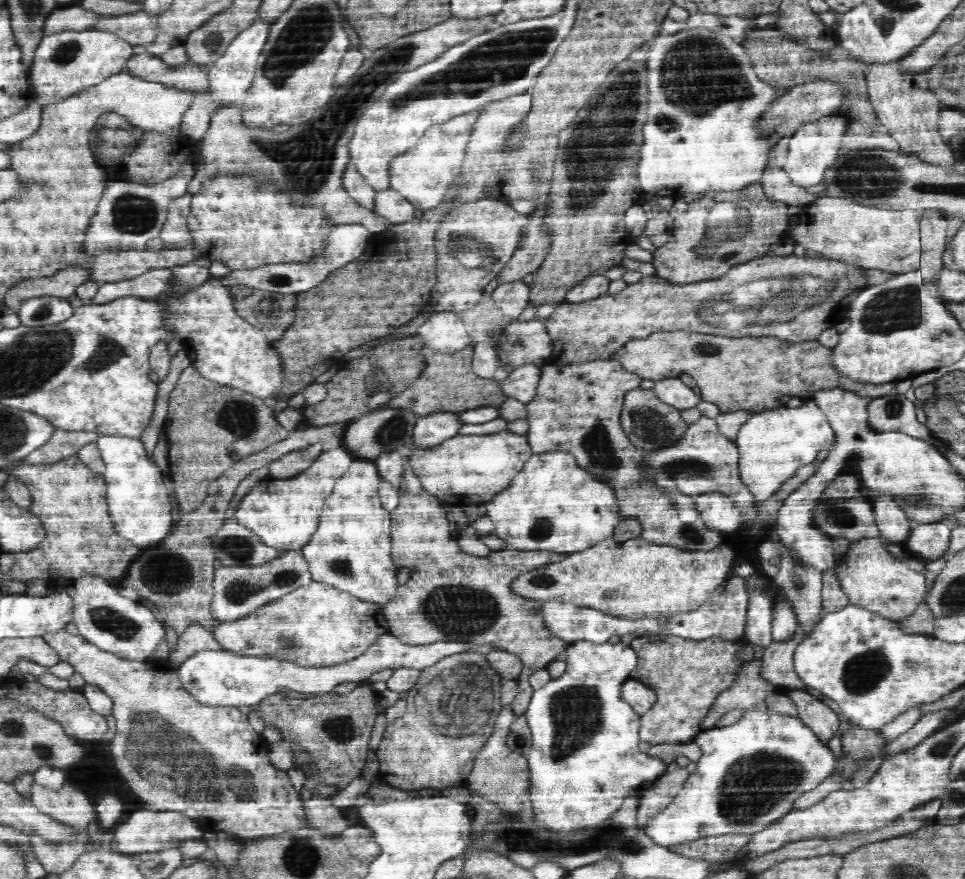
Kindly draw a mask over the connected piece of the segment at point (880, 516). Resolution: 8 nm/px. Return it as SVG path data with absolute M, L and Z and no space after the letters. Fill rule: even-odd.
M888 493L872 494L875 523L884 541L903 544L910 531L919 524L905 516L900 504L892 500Z

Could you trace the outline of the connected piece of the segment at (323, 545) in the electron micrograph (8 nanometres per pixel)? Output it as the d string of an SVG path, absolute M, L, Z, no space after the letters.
M356 459L326 497L317 530L301 550L314 581L383 607L394 599L399 585L391 557L391 510L379 499L381 479L374 463Z

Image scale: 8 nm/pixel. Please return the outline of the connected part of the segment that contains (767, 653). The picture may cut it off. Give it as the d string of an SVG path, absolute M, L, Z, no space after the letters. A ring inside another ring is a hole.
M802 627L785 641L772 641L764 647L762 661L762 677L773 685L782 685L804 690L805 682L797 675L794 668L794 653L803 639Z

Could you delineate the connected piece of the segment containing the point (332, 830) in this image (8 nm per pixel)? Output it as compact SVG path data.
M313 793L310 800L303 802L303 809L306 812L307 823L310 828L320 828L328 834L338 834L350 822L344 818L340 807L336 807L329 798L322 798Z

